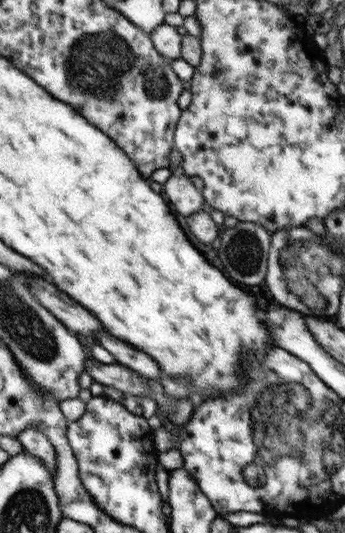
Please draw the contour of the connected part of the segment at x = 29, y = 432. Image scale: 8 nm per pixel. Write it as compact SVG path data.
M25 427L20 434L17 436L18 442L22 444L23 453L27 453L28 455L33 455L33 457L37 457L43 461L43 464L51 471L51 475L54 475L54 483L55 483L55 476L57 473L57 455L55 452L55 447L46 438L46 435L42 433L37 427Z

